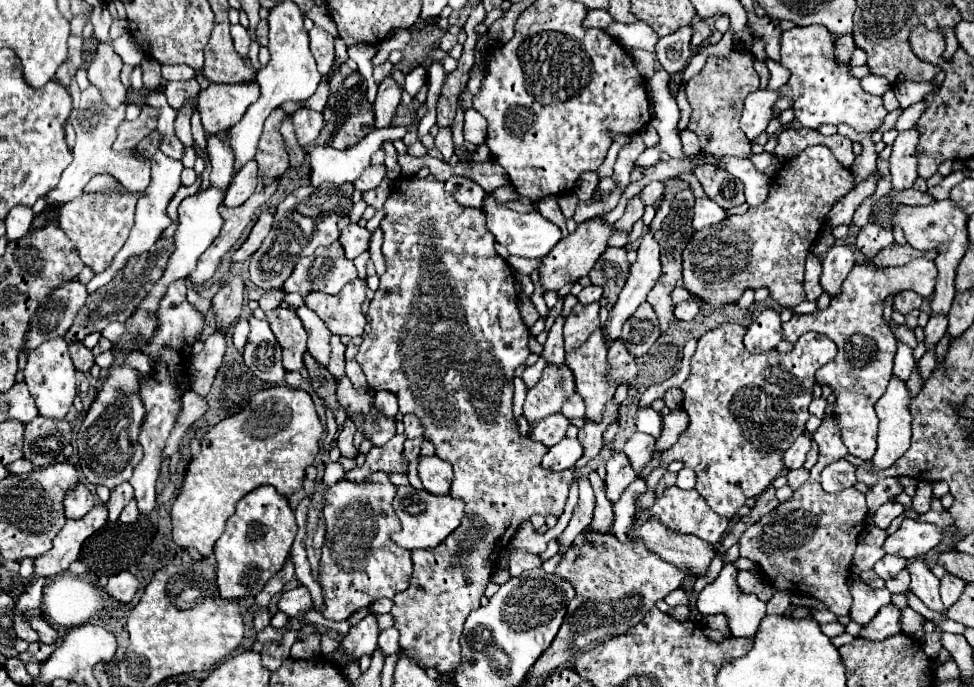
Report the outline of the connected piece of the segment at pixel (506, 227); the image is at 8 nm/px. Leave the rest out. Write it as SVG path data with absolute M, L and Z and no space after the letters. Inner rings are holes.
M488 196L484 198L482 202L482 210L486 214L486 226L488 230L494 234L494 238L504 244L508 248L508 252L512 256L522 256L522 258L544 258L548 256L548 252L562 240L562 232L560 228L546 220L538 208L534 208L532 212L526 212L526 214L518 214L518 212L512 212L512 210L506 210L502 206L498 206L498 202Z

